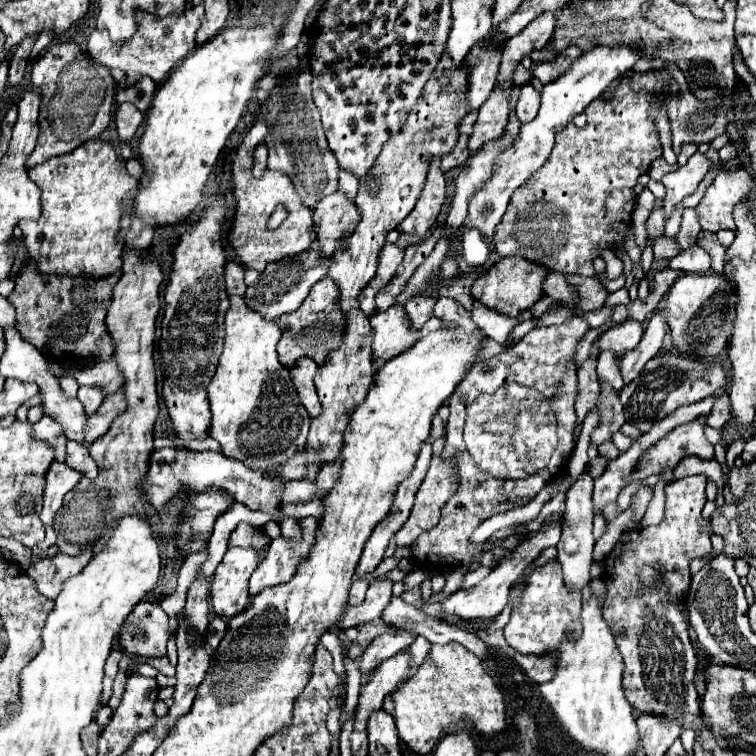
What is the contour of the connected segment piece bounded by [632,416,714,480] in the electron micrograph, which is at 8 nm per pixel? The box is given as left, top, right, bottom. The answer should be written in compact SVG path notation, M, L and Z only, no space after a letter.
M700 416L688 424L674 428L666 438L662 438L642 460L640 470L634 472L632 480L640 480L652 474L660 474L662 470L676 468L678 462L686 456L698 456L702 460L714 458L714 446L704 436L708 416Z

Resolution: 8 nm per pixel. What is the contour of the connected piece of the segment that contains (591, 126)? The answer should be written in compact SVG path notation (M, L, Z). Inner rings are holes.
M624 76L610 100L598 98L586 108L588 122L584 128L568 124L562 132L558 132L550 158L544 162L544 166L536 174L532 174L512 194L510 206L508 206L502 222L494 230L496 252L502 258L520 254L550 270L556 270L556 272L598 276L592 266L592 260L594 260L592 248L596 248L596 246L614 248L618 244L624 244L626 232L630 228L630 214L636 204L636 194L632 188L636 186L638 176L646 174L650 164L658 156L662 156L660 136L658 136L654 120L648 114L656 100L660 100L660 106L668 106L670 94L680 94L678 84L672 80L660 90L660 94L654 94L648 90L638 90L638 92L632 90L630 76Z

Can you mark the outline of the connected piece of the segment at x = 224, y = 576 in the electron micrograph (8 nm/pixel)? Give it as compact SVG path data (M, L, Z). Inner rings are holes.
M264 546L262 550L254 550L254 548L228 548L228 552L224 554L222 562L218 564L214 580L210 584L210 602L212 602L212 608L214 608L216 614L236 616L236 614L240 614L248 606L248 578L262 564L266 552L268 552L268 546Z

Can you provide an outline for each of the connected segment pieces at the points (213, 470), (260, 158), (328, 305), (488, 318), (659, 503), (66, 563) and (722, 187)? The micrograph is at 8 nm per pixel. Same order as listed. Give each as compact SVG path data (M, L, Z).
M162 448L152 452L150 456L150 470L148 478L144 482L144 490L148 500L152 500L152 506L156 510L162 510L166 504L170 504L174 498L190 498L194 494L200 494L208 488L220 488L228 494L234 496L236 502L246 504L250 510L260 510L272 516L282 516L282 506L280 506L280 496L284 492L284 486L292 480L310 480L314 482L320 472L320 462L308 464L308 450L298 448L284 464L276 468L274 478L262 476L260 470L250 470L246 468L240 460L234 460L230 456L218 454L218 452L190 452L182 448Z
M266 144L256 146L256 152L254 152L254 170L252 170L256 178L262 176L264 168L266 168L266 156L268 156L268 152L266 152Z
M326 276L324 280L312 286L308 298L296 312L280 316L276 322L282 330L282 338L278 342L278 354L280 362L286 368L292 368L292 364L296 364L296 360L302 356L312 356L316 364L322 366L326 362L326 356L340 346L346 330L346 316L340 308L340 288L330 276Z
M476 306L472 312L470 312L474 324L480 324L480 328L484 328L488 332L490 338L494 338L496 342L504 344L508 340L508 334L510 330L520 322L522 314L518 316L506 316L502 312L496 312L496 310L488 310L486 306Z
M659 481L653 487L654 492L652 500L650 501L641 521L642 528L657 525L663 520L666 501L664 488L666 485L667 483Z
M84 548L78 556L68 556L58 552L52 560L38 562L26 572L36 580L36 588L40 594L44 594L46 598L56 598L60 594L64 580L82 572L82 568L90 562L90 558L92 558L92 548Z
M744 168L720 172L696 206L702 230L734 230L732 206L738 204L750 192L750 188L754 188L754 180Z

